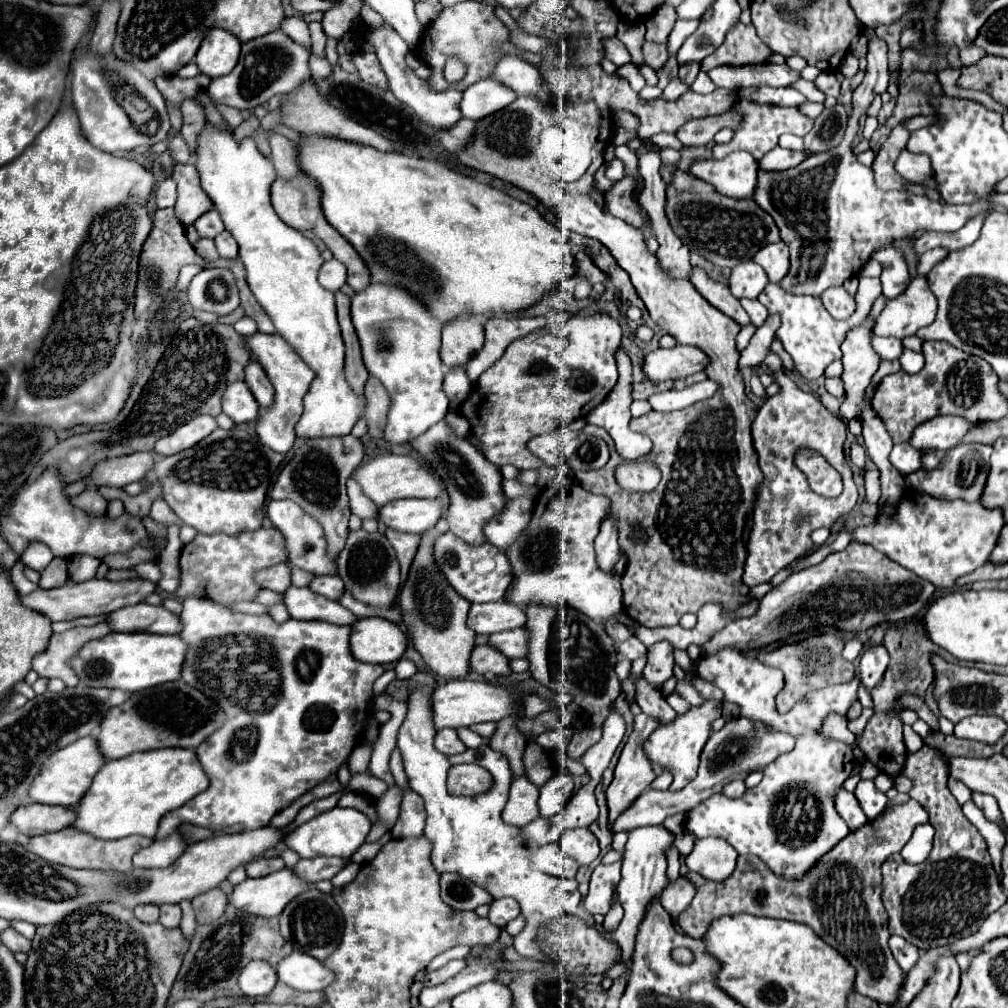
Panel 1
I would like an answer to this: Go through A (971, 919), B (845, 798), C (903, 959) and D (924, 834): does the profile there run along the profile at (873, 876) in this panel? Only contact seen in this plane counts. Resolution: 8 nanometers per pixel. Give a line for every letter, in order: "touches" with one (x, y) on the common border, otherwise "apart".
A: touches (882, 892)
B: touches (861, 826)
C: touches (894, 957)
D: touches (911, 834)

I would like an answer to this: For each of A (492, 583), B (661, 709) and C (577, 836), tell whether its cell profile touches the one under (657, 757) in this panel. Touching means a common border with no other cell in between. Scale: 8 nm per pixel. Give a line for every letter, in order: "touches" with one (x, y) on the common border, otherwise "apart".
A: apart
B: touches (668, 723)
C: apart

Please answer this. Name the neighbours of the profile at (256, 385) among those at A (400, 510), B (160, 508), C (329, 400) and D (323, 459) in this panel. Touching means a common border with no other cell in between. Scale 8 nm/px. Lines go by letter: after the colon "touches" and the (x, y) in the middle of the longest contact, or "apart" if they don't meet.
A: apart
B: apart
C: apart
D: apart

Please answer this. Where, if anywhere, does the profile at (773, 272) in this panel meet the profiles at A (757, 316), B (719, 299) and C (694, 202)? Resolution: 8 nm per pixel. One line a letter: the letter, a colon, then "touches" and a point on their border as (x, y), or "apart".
A: apart
B: apart
C: touches (763, 246)

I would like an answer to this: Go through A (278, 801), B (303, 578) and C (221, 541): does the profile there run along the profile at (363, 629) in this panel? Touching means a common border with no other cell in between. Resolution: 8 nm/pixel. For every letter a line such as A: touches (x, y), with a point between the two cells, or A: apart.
A: touches (353, 654)
B: apart
C: apart

